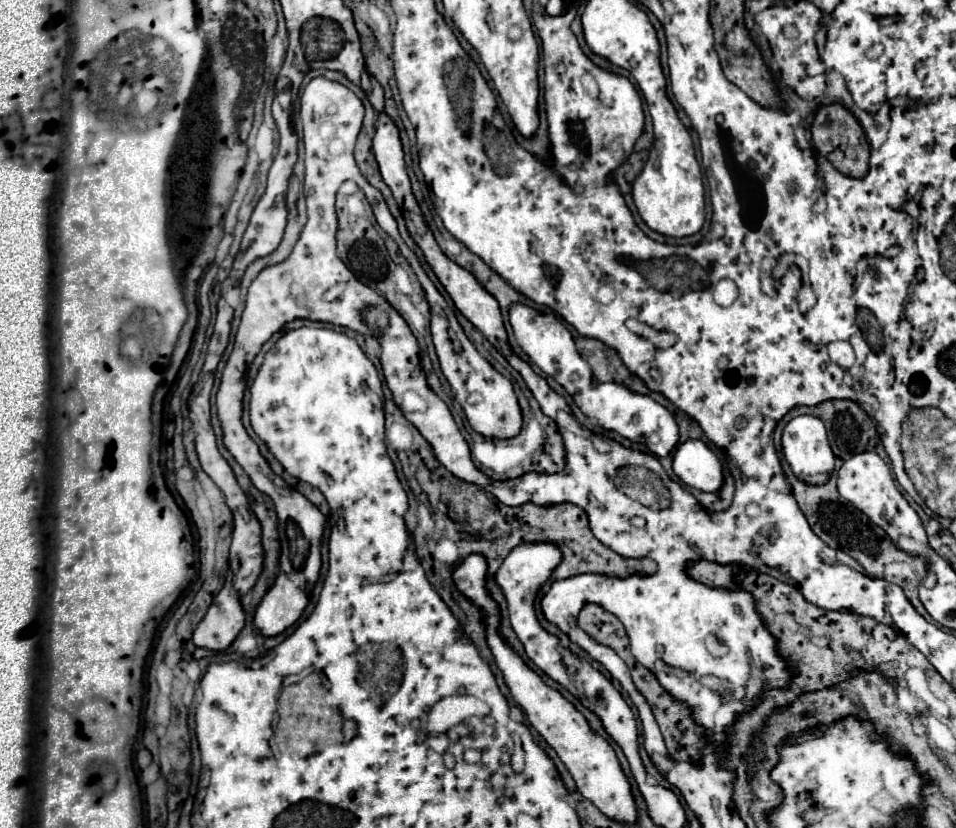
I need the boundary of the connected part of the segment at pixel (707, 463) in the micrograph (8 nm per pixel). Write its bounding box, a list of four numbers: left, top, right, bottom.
[674,439,722,491]

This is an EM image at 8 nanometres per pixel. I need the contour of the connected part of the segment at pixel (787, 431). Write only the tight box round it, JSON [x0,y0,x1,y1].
[782,415,834,481]

